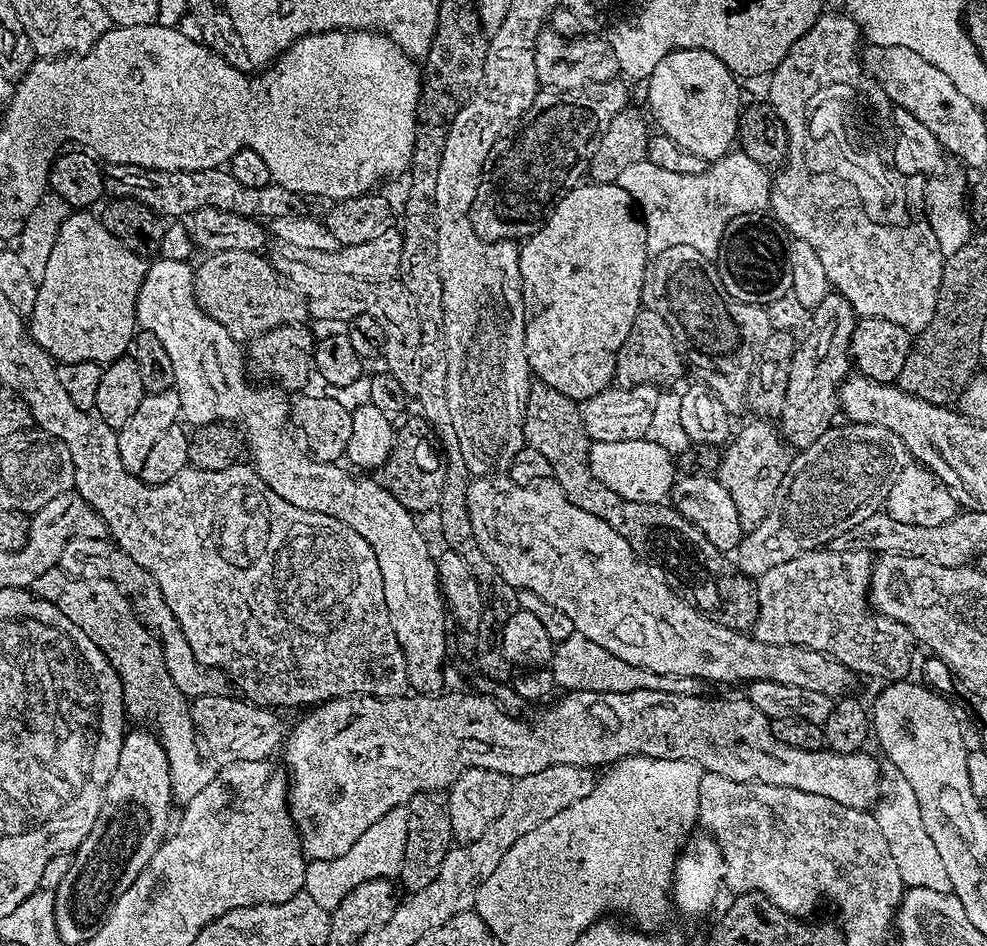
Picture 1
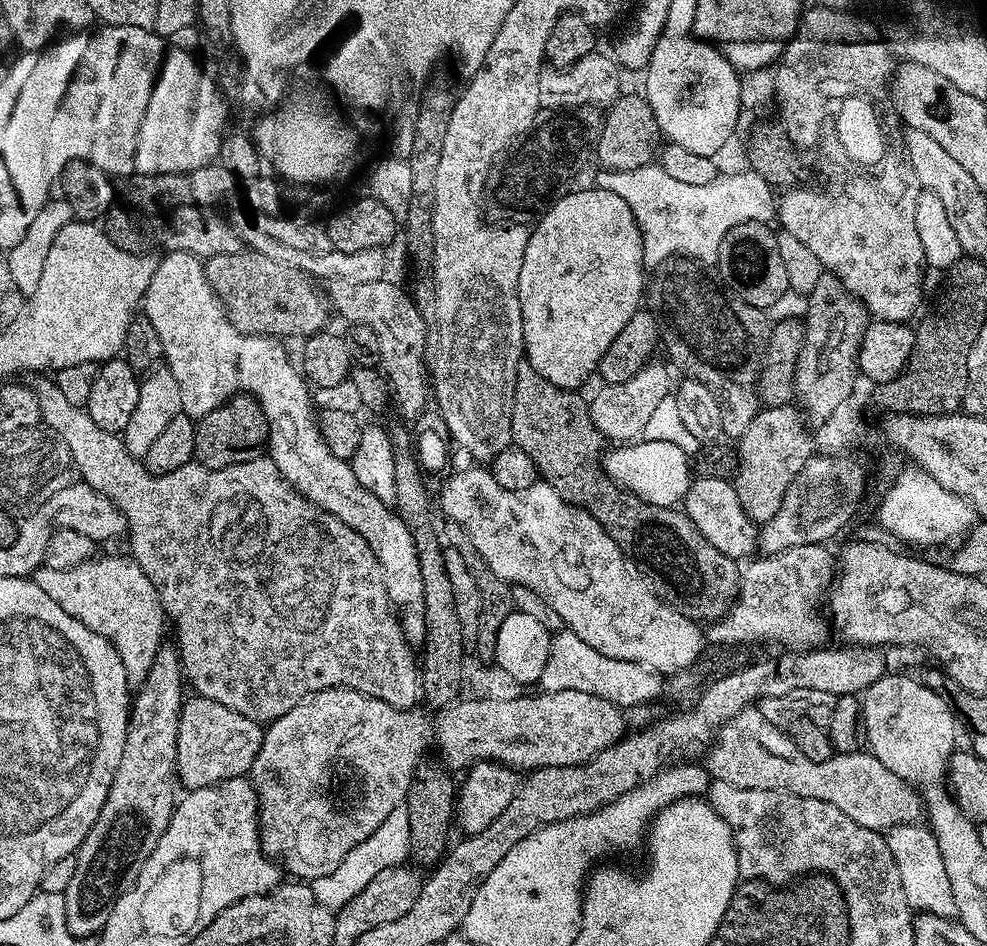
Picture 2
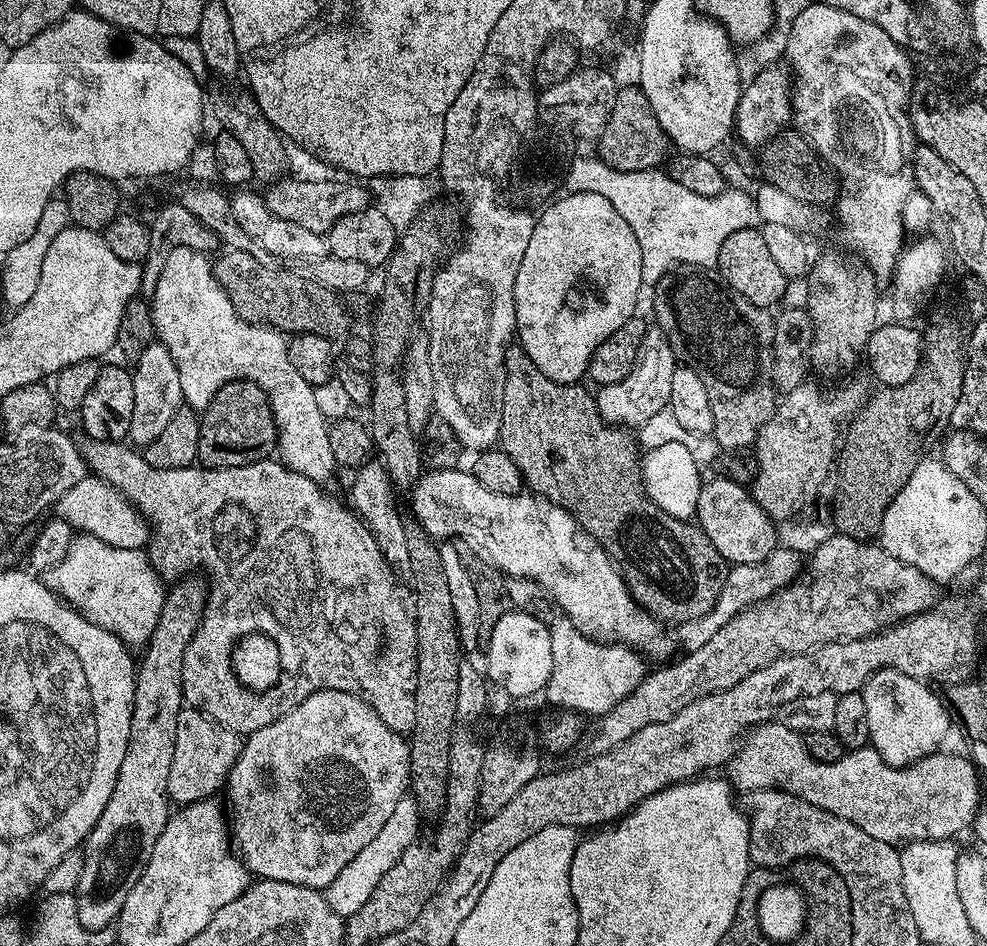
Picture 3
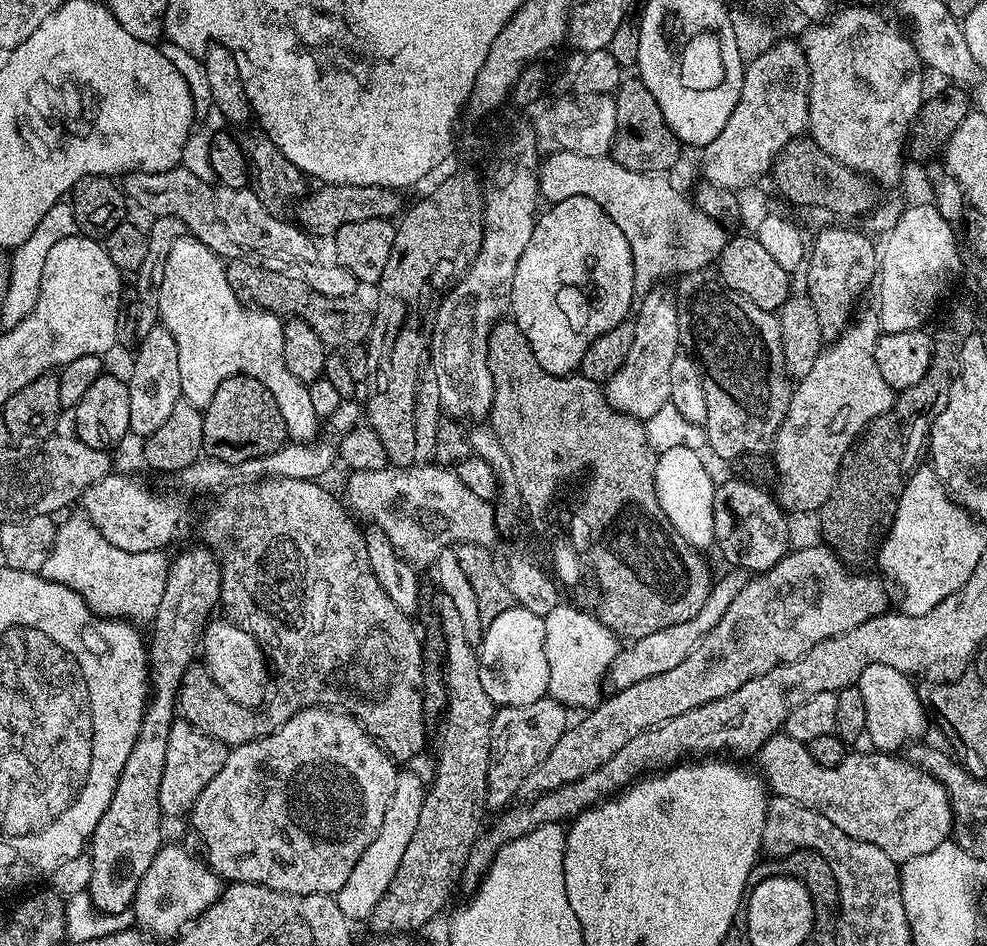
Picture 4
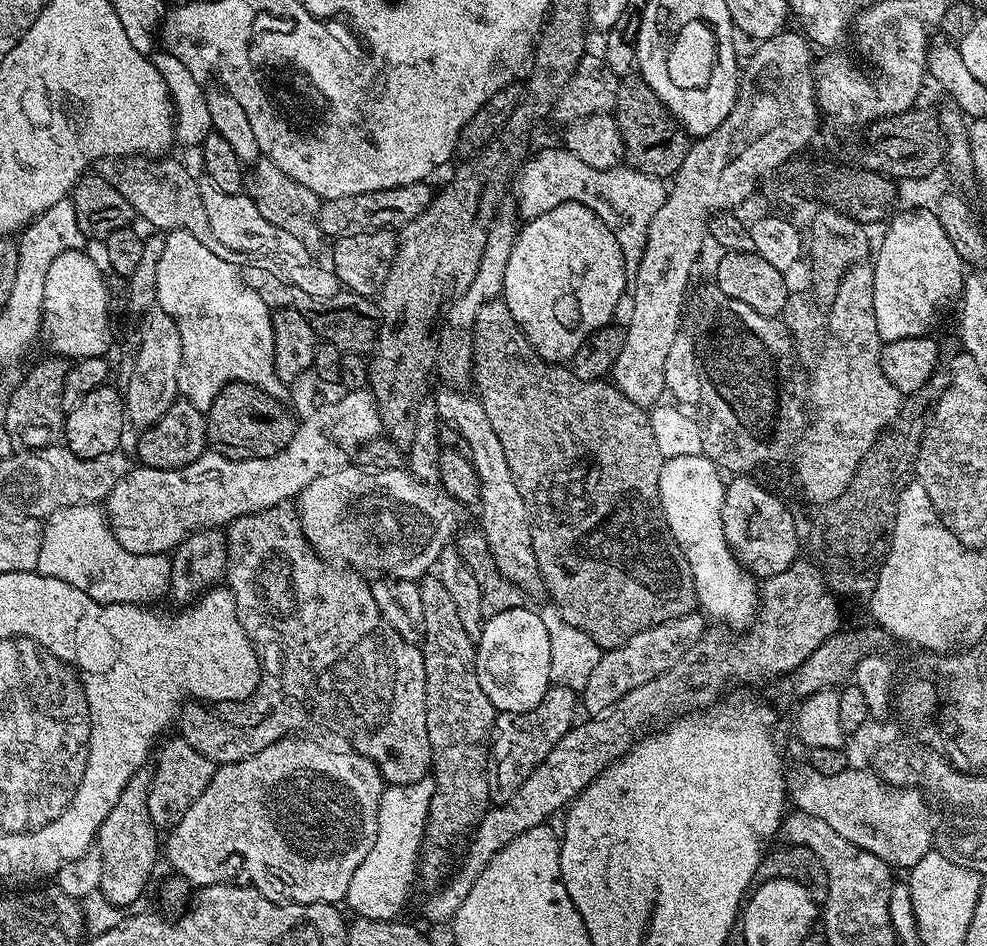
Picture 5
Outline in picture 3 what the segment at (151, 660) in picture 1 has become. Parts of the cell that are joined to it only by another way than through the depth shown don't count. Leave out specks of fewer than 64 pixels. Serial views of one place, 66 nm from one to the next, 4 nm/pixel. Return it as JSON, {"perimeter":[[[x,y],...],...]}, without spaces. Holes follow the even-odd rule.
{"perimeter":[[[76,534],[69,540],[68,549],[62,560],[52,568],[43,569],[42,579],[45,586],[65,604],[75,608],[78,615],[94,622],[94,626],[102,626],[102,630],[110,630],[110,634],[118,637],[129,649],[143,649],[150,634],[154,634],[154,626],[158,626],[158,614],[162,614],[166,584],[148,561],[147,551],[138,548],[122,550],[93,536]]]}

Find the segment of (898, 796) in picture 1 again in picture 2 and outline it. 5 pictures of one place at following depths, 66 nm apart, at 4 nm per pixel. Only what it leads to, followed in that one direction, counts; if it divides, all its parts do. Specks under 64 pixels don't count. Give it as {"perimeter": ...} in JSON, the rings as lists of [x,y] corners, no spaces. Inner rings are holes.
{"perimeter":[[[913,822],[887,829],[886,839],[890,854],[894,854],[894,862],[898,862],[898,874],[902,874],[902,890],[906,890],[908,905],[920,912],[951,917],[956,912],[956,903],[950,890],[950,878],[946,878],[946,866],[942,860],[942,850],[938,850],[936,837],[923,823]]]}

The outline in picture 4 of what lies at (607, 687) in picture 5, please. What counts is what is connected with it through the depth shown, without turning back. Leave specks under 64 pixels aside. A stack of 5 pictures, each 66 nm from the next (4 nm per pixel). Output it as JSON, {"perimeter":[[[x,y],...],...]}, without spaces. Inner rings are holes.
{"perimeter":[[[728,570],[724,577],[717,579],[709,590],[706,602],[702,602],[702,610],[694,614],[687,622],[678,622],[674,626],[666,626],[662,630],[654,630],[654,634],[646,634],[646,638],[638,638],[631,641],[627,646],[621,647],[620,652],[614,658],[614,662],[608,668],[606,684],[609,689],[621,692],[626,690],[626,686],[634,686],[634,682],[642,682],[646,678],[654,678],[654,674],[663,674],[665,670],[670,670],[678,666],[678,662],[686,659],[686,654],[699,642],[730,610],[730,602],[738,598],[740,591],[747,586],[750,576],[743,570]]]}

